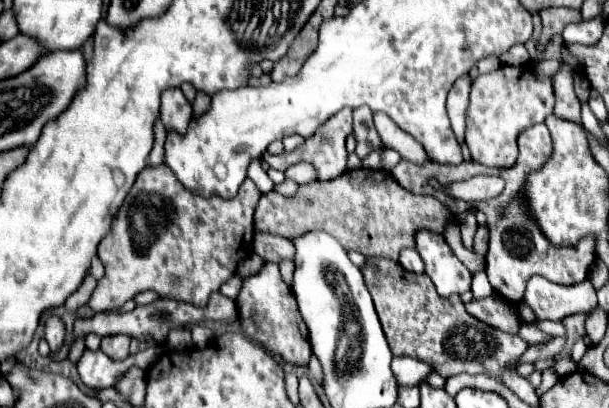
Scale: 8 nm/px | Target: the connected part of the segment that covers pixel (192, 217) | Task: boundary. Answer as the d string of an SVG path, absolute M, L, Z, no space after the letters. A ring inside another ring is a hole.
M167 165L153 169L145 167L139 173L129 195L125 197L125 203L119 209L111 233L99 243L99 257L105 265L105 277L97 283L97 289L93 291L87 307L91 307L95 313L115 311L143 291L157 291L161 297L187 301L199 307L207 305L209 295L213 291L219 291L219 287L235 275L237 263L243 257L249 257L253 251L253 211L257 207L259 197L261 193L257 191L257 187L249 179L245 179L233 199L217 199L217 207L209 207L203 205L201 195L183 187Z

